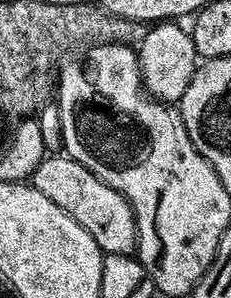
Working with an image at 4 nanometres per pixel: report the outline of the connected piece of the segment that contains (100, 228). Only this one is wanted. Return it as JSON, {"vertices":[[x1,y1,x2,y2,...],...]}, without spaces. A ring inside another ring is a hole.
{"vertices":[[65,153,50,154,33,174,31,186,43,193,47,201,55,201,59,209,63,209,80,227,87,229,104,254,133,255,136,252,137,217,132,204,79,161]]}

